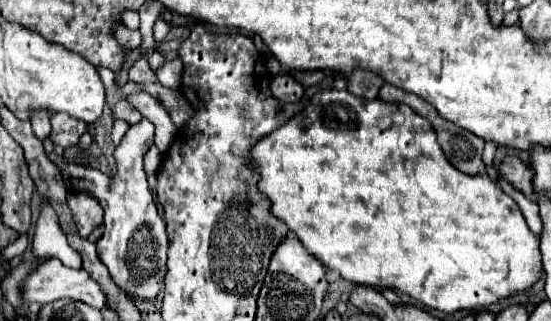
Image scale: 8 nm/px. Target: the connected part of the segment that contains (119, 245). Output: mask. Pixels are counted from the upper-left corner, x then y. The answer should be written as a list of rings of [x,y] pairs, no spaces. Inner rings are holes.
[[[141,119],[137,125],[131,125],[125,133],[123,141],[115,149],[117,159],[117,175],[107,177],[101,171],[93,171],[89,167],[63,163],[61,157],[55,163],[61,167],[61,173],[67,181],[69,189],[79,189],[95,195],[105,211],[105,231],[97,241],[97,253],[103,265],[109,269],[115,285],[133,297],[141,297],[145,301],[155,301],[159,291],[163,289],[163,281],[167,275],[167,249],[169,237],[165,231],[165,221],[159,215],[153,195],[147,187],[147,177],[143,171],[143,155],[153,145],[153,123],[149,119]]]

